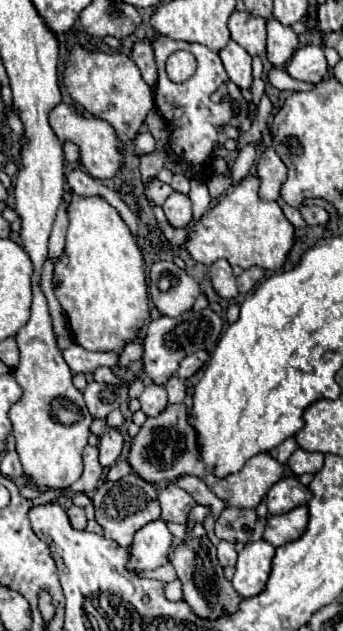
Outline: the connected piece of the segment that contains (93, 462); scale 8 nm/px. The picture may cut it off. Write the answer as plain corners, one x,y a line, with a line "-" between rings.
86,446
84,452
82,452
82,460
84,460
84,472
80,476
78,482
74,482
70,486
72,492
84,492
84,494
90,494
96,490
96,484
102,476
102,466
98,462
98,448
94,446

